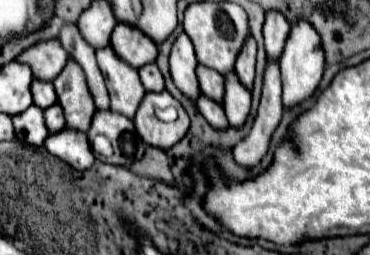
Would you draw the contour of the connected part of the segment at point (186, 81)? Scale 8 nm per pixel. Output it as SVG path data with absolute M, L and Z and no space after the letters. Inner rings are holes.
M180 34L170 52L170 74L178 90L194 104L202 96L196 68L198 68L198 58L194 52L194 44L186 34Z

